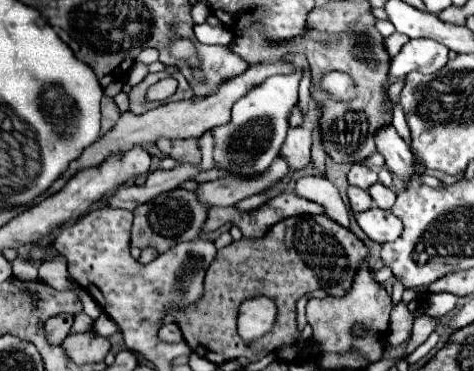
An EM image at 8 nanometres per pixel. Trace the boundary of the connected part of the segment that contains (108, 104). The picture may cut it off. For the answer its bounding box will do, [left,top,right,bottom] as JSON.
[101,97,119,135]

